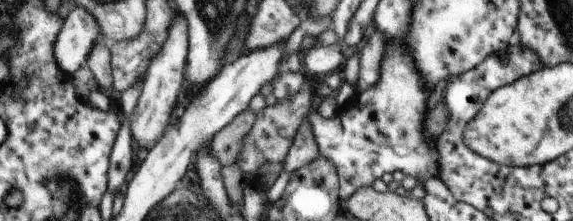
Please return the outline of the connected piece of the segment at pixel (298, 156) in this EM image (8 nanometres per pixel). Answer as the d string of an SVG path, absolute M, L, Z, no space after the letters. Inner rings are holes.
M305 117L300 129L295 133L295 139L288 149L288 155L284 159L283 170L292 175L296 169L308 164L318 156L318 147L312 134L309 117Z

